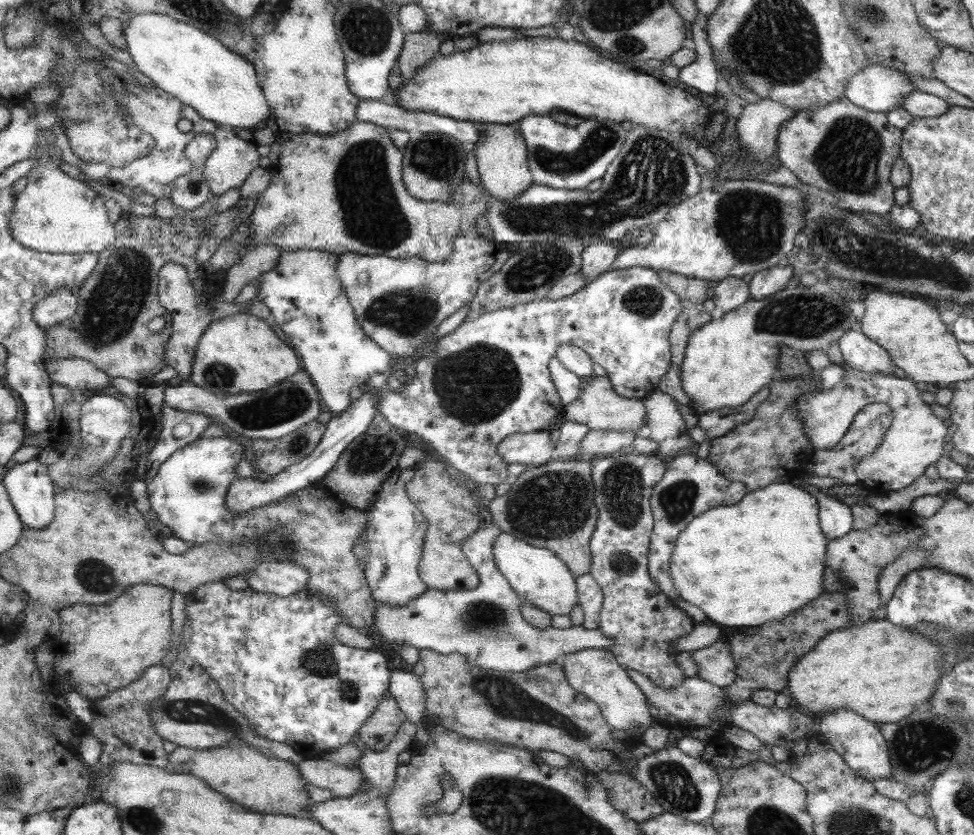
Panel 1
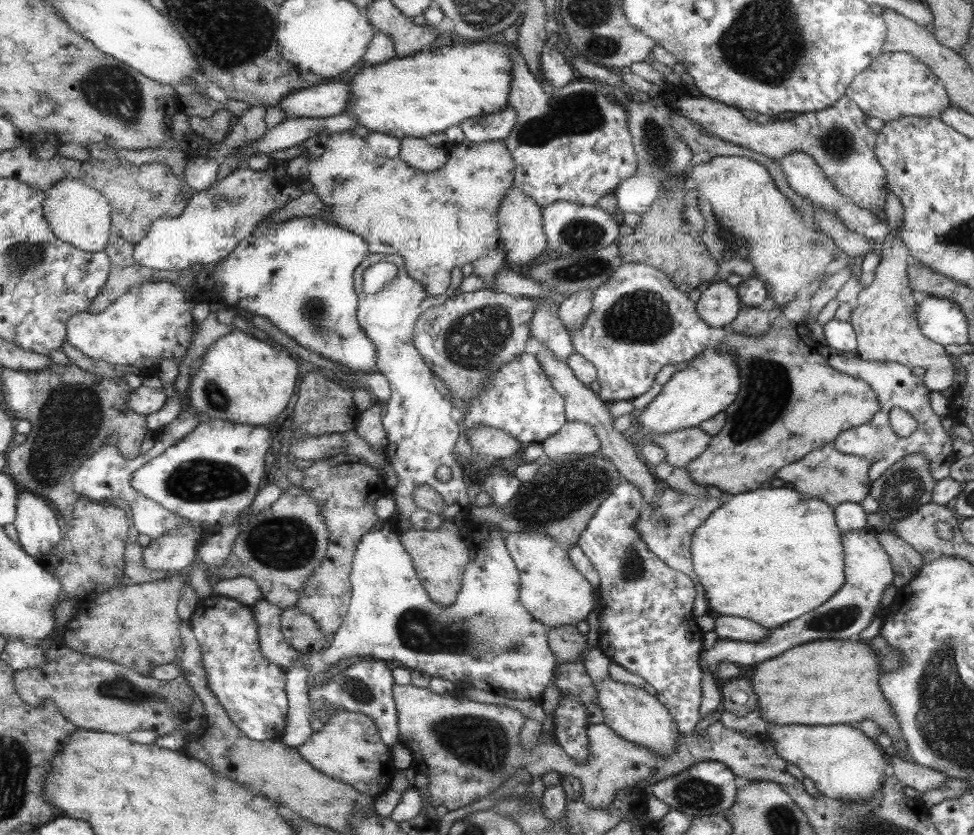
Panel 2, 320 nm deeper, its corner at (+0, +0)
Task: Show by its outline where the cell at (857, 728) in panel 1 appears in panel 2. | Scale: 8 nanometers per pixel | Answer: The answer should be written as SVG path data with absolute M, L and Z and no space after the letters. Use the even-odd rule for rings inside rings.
M893 756L892 764L886 766L886 776L895 777L903 786L911 787L919 793L939 788L948 776L933 769L919 766L907 757Z

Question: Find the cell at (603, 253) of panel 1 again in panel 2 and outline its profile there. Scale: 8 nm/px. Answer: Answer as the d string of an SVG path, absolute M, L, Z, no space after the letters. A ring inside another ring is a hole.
M580 290L575 294L567 295L560 302L559 319L561 324L568 332L579 330L591 309L592 292L590 290Z

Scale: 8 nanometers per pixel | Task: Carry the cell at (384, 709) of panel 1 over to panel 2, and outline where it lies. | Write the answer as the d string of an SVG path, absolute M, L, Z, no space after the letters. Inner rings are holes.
M336 709L319 730L295 749L318 771L341 779L366 795L376 797L393 785L390 781L395 768L391 765L390 747L380 741L372 719L364 714Z

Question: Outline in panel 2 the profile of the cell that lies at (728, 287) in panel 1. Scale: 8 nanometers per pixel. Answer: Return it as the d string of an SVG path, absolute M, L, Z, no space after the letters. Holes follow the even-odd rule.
M719 280L702 290L696 301L696 313L709 326L720 329L727 326L740 312L740 299L736 289Z

